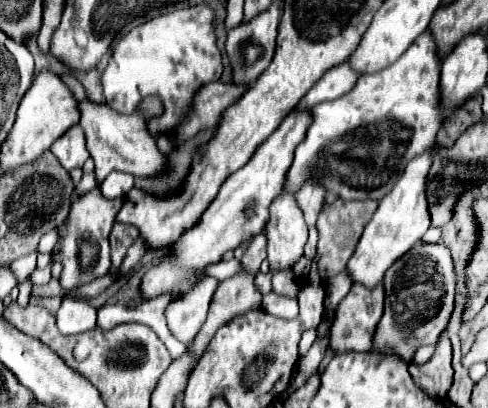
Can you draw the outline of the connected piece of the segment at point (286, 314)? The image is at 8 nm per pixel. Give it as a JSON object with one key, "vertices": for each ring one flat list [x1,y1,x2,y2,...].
{"vertices":[[267,293,263,297,263,305,261,305,267,313,275,315,275,317,283,317,283,319,295,319,297,317,297,299,293,297,281,297,277,293]]}

